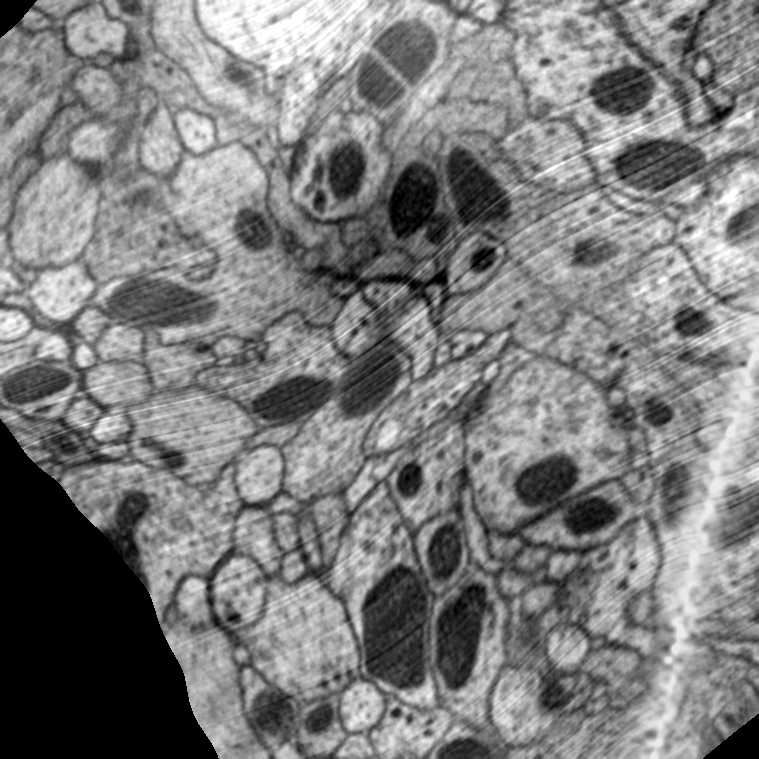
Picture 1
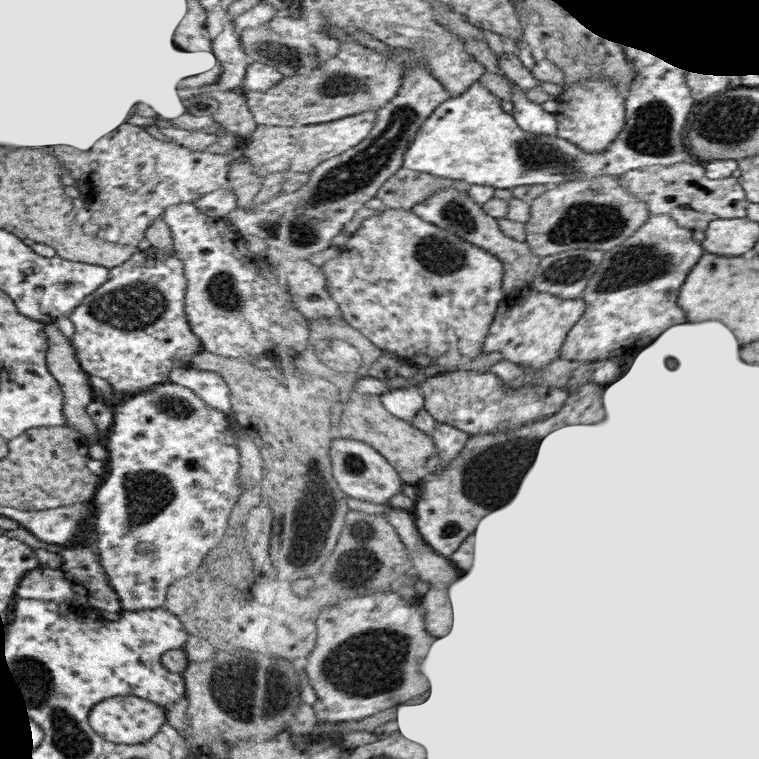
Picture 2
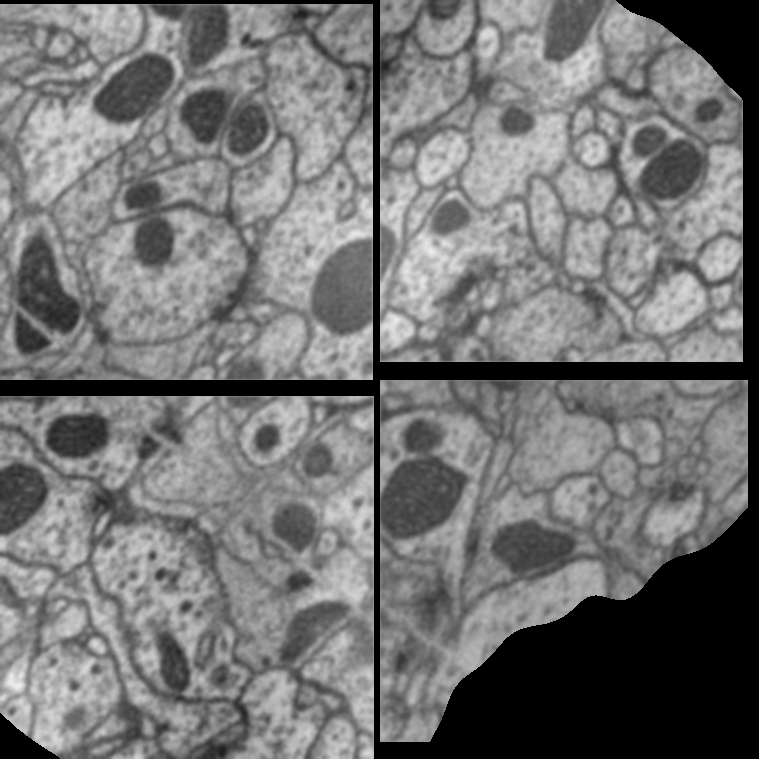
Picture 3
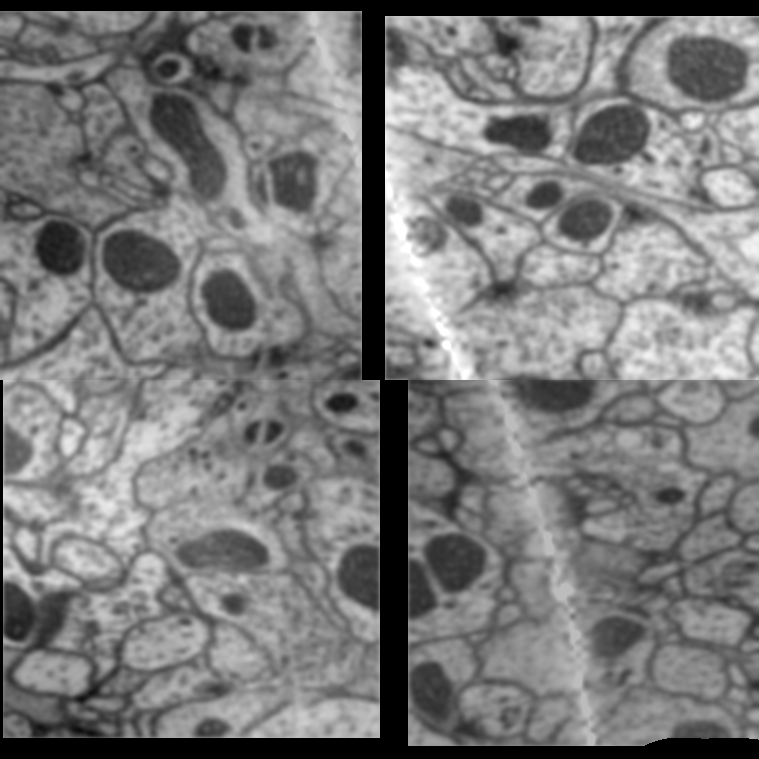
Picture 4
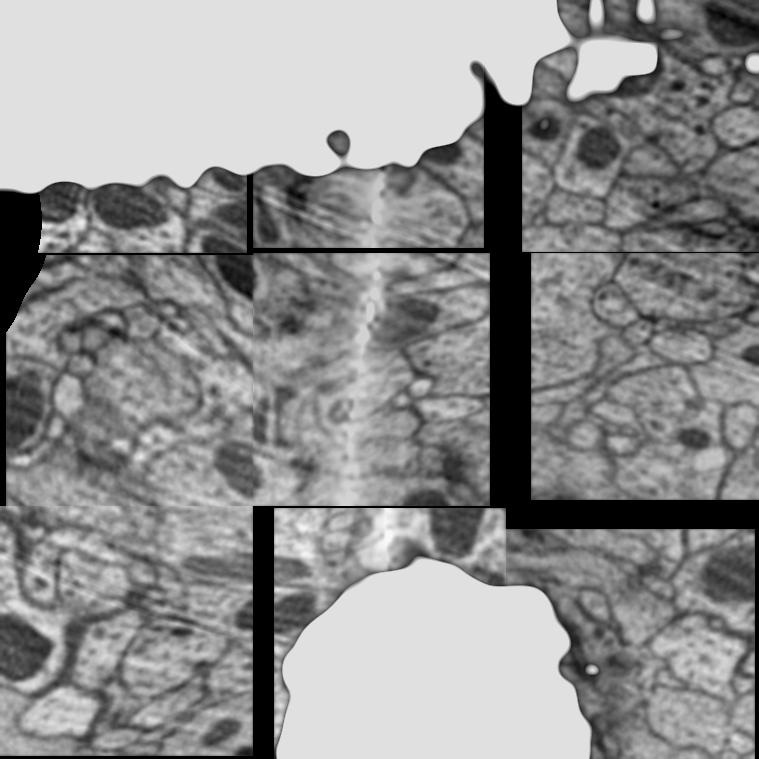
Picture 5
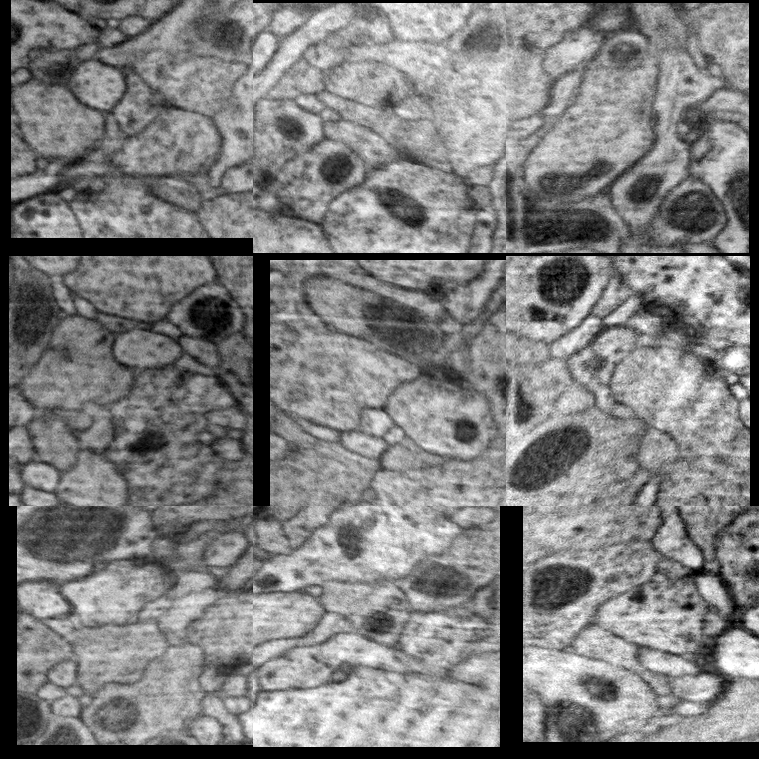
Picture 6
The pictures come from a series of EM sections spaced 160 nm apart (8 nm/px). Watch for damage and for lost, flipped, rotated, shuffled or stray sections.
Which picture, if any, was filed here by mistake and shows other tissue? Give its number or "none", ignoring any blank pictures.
none

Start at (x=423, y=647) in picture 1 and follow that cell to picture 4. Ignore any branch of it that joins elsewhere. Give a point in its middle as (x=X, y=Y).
(x=652, y=255)

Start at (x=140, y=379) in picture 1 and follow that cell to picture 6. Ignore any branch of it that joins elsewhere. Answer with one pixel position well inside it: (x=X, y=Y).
(x=51, y=442)

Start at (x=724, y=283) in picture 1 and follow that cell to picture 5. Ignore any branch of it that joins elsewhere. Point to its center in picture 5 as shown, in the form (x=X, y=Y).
(x=125, y=203)

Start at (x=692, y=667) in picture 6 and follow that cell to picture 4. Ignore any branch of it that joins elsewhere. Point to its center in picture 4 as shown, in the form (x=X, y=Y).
(x=196, y=682)

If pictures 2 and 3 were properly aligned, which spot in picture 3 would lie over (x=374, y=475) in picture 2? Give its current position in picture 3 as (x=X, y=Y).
(x=276, y=423)

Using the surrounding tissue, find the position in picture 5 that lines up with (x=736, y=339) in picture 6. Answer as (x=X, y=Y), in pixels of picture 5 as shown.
(x=69, y=317)

